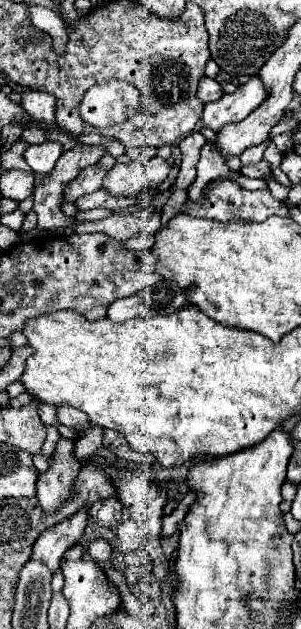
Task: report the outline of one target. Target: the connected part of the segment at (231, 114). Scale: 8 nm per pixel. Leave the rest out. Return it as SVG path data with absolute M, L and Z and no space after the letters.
M253 77L245 85L241 85L235 93L223 95L219 101L207 103L203 109L203 125L213 129L215 133L229 123L243 121L255 107L259 107L265 99L265 87L259 77Z

